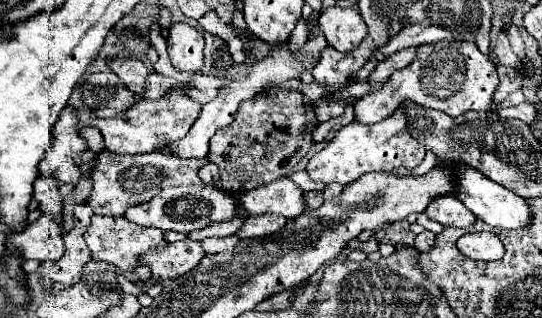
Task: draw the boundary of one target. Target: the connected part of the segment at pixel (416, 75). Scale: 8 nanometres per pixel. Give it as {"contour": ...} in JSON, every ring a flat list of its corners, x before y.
{"contour":[[440,40,434,44,418,46,416,58,406,68,396,70,380,90,360,98,354,106,354,112,356,120,362,124,374,124,390,116,390,112,394,112,406,100,426,108,442,110,450,116,460,116,468,110,488,112,496,88,498,88,496,66,490,60,486,60,486,56,478,50,474,42]]}

